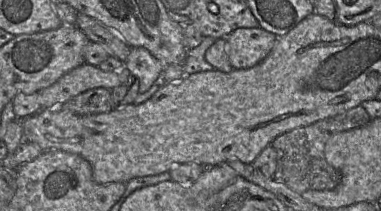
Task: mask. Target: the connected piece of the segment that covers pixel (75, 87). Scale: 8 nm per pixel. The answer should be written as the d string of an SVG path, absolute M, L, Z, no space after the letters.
M85 62L64 74L52 85L39 90L42 108L62 106L71 98L87 90L104 87L115 88L129 81L132 74L127 68L117 71L104 71L98 66Z

